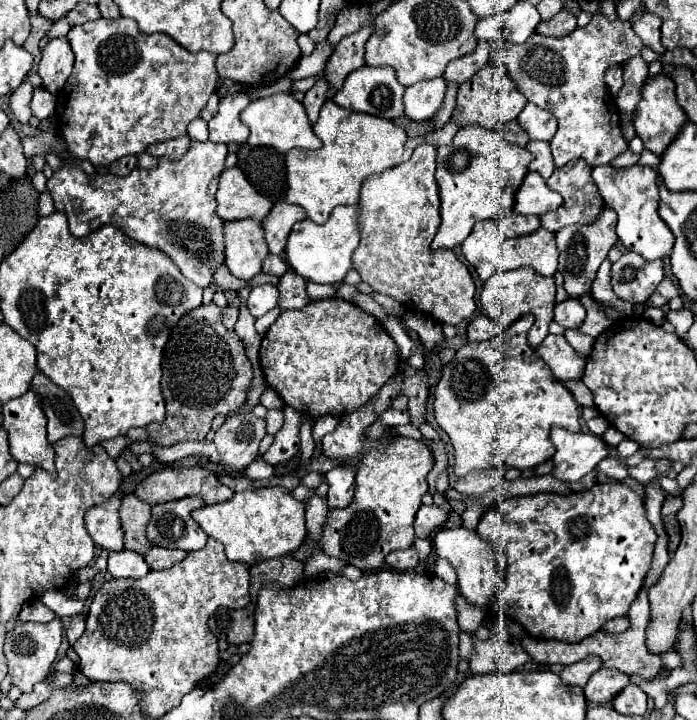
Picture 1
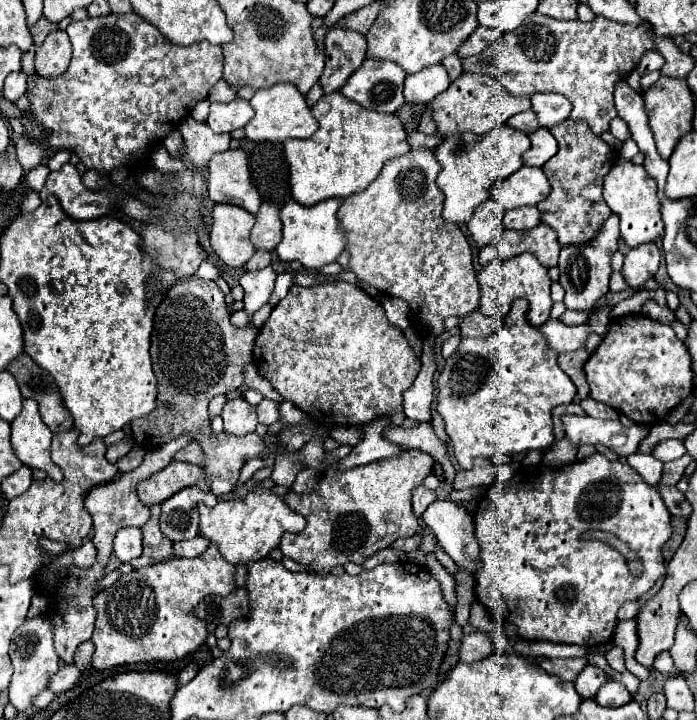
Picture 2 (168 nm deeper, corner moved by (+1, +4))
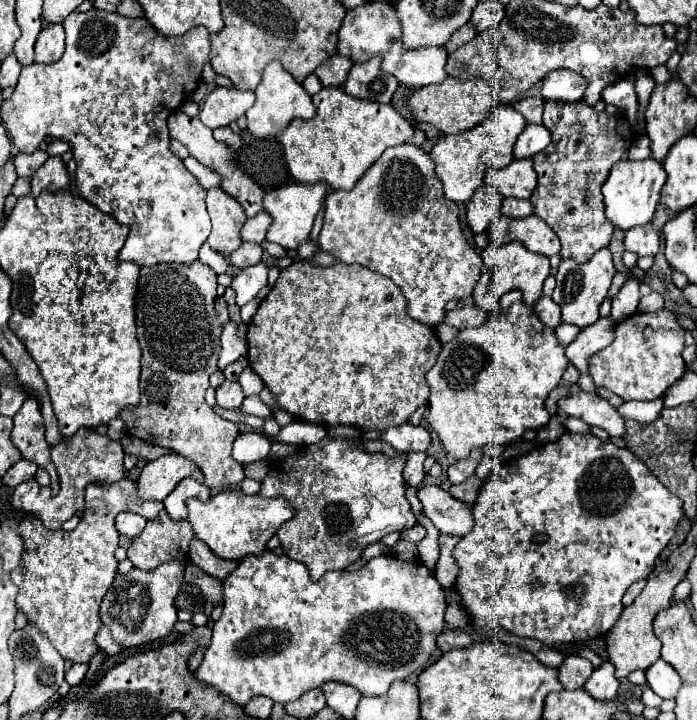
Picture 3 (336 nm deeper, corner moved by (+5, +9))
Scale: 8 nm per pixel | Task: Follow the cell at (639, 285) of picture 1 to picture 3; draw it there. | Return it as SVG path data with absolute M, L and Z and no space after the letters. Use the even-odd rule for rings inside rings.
M642 225L642 227L634 227L632 231L626 231L626 239L624 239L626 251L636 253L638 257L646 257L646 255L656 255L660 249L660 237L658 233L652 229L652 225Z

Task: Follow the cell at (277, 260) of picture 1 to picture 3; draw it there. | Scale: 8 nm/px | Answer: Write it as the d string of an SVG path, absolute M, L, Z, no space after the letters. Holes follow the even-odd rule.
M242 243L240 249L236 249L230 255L230 261L240 269L256 265L256 263L260 263L260 259L262 259L262 247L256 243Z

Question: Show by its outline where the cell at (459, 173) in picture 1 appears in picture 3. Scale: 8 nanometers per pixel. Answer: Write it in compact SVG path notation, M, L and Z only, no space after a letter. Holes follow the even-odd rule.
M498 105L492 109L492 115L484 123L468 131L444 135L438 139L430 155L436 163L436 175L444 185L444 197L454 203L468 203L490 169L500 169L514 159L514 143L524 127L524 117L512 105Z

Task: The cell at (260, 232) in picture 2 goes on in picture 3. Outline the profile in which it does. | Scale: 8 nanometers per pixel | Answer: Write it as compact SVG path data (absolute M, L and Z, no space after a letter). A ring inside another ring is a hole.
M260 211L258 215L250 217L242 227L242 241L254 241L262 243L266 239L268 227L272 225L272 217L266 211Z

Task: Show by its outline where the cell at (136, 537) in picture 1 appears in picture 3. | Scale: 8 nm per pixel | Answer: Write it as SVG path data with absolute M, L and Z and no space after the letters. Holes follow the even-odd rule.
M160 511L160 515L156 515L156 519L150 519L146 523L146 529L142 531L142 535L132 541L132 545L128 549L128 559L138 569L156 569L164 561L188 559L188 545L190 545L192 537L194 537L194 531L188 521L172 521L166 511Z

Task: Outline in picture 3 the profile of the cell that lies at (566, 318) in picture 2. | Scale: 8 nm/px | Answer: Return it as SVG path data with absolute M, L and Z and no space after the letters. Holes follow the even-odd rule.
M542 295L540 301L536 303L534 311L540 319L544 319L544 325L548 325L548 327L558 327L560 325L560 317L562 317L560 307L556 303L550 303L550 297Z

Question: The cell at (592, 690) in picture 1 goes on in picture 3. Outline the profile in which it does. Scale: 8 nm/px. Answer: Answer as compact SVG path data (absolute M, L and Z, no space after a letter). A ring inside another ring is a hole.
M568 655L558 669L558 675L560 675L564 689L578 689L578 687L584 687L592 671L594 667L588 659L582 659L578 655Z

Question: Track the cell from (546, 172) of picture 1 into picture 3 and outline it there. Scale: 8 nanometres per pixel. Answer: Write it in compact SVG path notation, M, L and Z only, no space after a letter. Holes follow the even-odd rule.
M526 125L526 129L520 133L516 145L514 145L514 157L516 159L528 159L536 153L544 151L550 143L550 131L544 125Z

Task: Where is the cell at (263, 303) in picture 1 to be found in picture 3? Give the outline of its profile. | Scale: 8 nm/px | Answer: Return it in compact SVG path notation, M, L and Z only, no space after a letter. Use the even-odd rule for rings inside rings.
M264 263L242 269L232 281L232 289L236 291L238 307L252 301L266 283L268 283L268 267Z

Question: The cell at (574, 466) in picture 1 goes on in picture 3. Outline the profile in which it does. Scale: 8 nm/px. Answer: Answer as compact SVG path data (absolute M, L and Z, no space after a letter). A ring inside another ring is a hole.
M580 391L578 395L562 397L558 401L558 407L562 413L570 417L578 417L590 427L604 429L610 437L624 437L626 435L626 423L620 417L620 413L600 395Z

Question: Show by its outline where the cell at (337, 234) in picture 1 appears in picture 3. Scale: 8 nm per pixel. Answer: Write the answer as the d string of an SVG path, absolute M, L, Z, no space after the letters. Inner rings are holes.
M316 183L316 185L284 185L278 187L270 193L266 193L264 197L264 211L274 219L266 239L272 243L282 245L284 249L296 251L302 243L306 243L310 239L310 231L314 227L314 219L320 213L324 201L326 201L328 189L324 183Z

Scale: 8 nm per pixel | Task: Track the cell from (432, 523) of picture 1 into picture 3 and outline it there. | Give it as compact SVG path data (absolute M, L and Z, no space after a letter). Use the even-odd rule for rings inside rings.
M408 453L408 461L404 467L404 481L412 489L420 489L424 481L424 469L422 469L424 459L426 459L426 453Z

